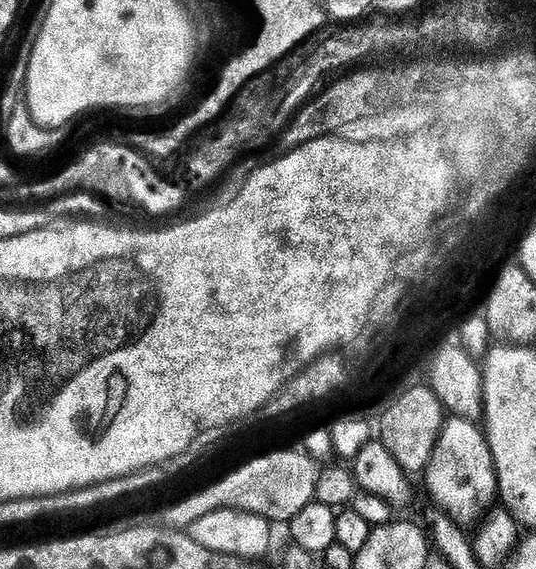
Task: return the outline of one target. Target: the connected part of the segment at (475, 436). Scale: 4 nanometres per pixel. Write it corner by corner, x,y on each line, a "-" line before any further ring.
449,416
426,470
428,489
433,499
440,504
443,512
464,527
468,527
471,521
479,522
489,512
493,504
491,501
495,502
498,497
496,465
492,461
485,430
476,424
475,420
466,417

